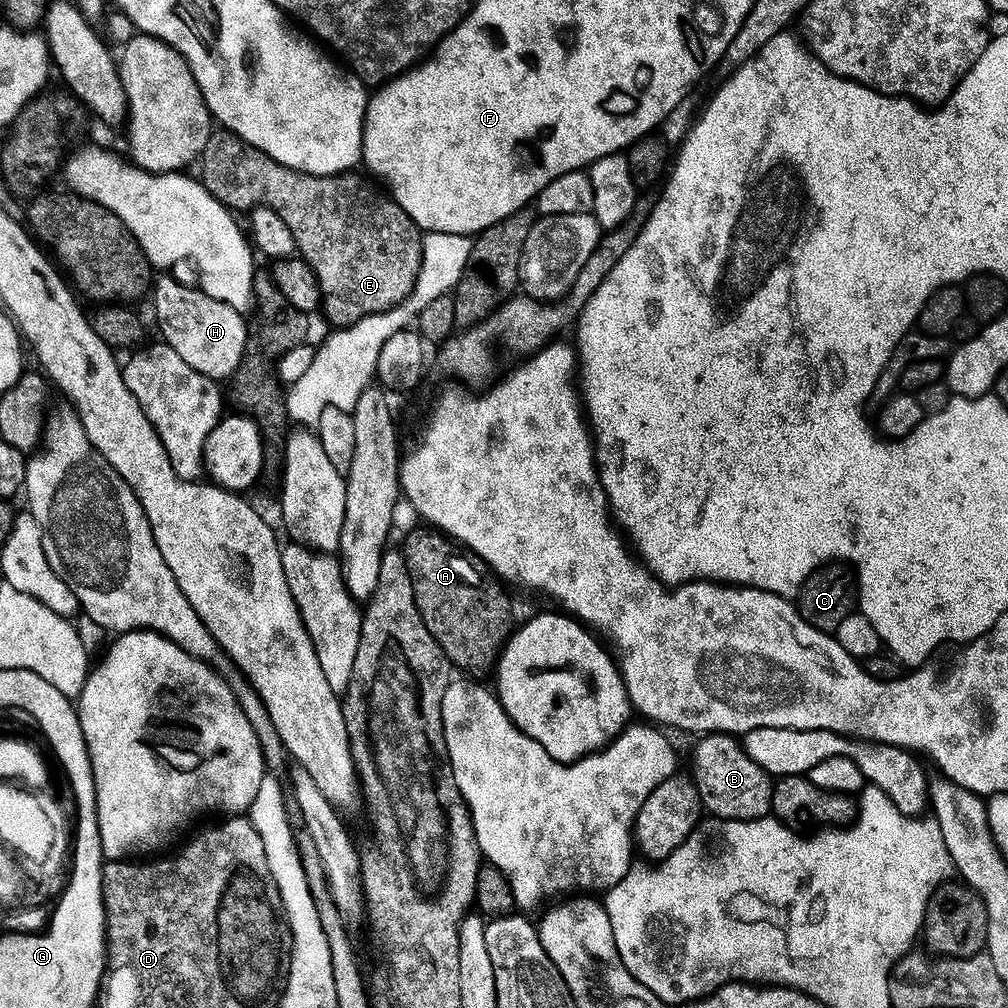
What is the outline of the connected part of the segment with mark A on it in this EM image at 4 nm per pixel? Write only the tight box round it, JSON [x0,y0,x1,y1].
[402,526,514,672]

